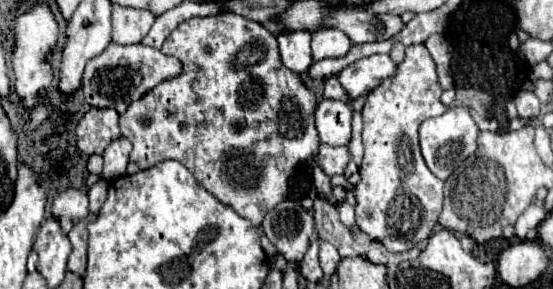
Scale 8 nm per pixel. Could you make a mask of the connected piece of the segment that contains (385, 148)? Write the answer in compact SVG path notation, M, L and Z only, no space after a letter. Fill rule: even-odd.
M413 45L407 47L407 55L397 65L395 75L367 95L361 111L365 157L359 169L361 181L355 185L355 219L363 233L381 241L389 251L405 251L425 241L441 213L443 181L427 169L419 147L419 125L447 111L441 103L441 93L443 87L439 85L433 57L425 45Z

